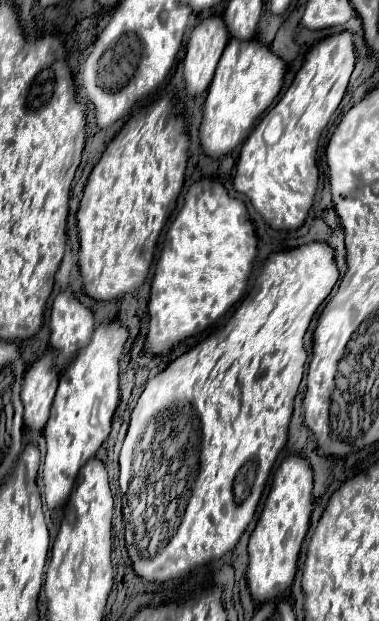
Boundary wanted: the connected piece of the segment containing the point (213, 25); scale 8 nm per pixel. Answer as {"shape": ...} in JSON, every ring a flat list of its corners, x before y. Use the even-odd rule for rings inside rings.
{"shape":[[211,16,195,26,187,42,187,54,183,60,185,90,189,96,207,92,227,40,229,34,225,22,219,16]]}

